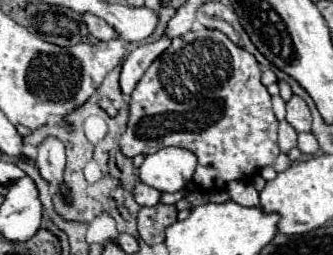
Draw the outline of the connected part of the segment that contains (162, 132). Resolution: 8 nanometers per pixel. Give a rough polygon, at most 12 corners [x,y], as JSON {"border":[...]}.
{"border":[[199,30],[147,68],[125,156],[181,146],[221,190],[279,156],[253,54]]}

